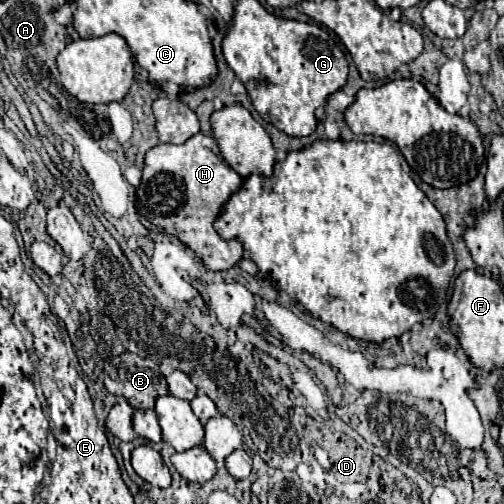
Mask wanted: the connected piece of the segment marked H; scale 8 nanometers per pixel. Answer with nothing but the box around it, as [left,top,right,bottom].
[137,134,243,270]

